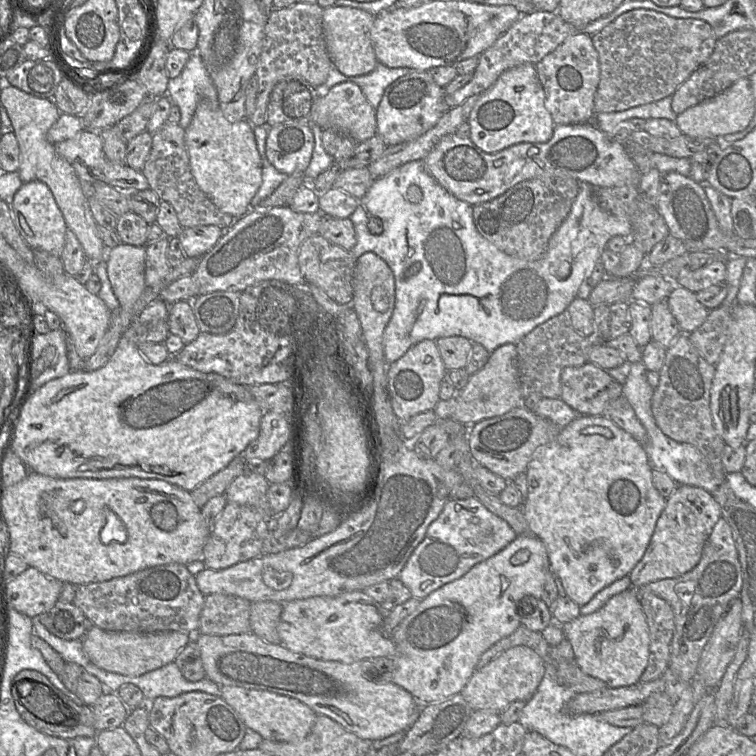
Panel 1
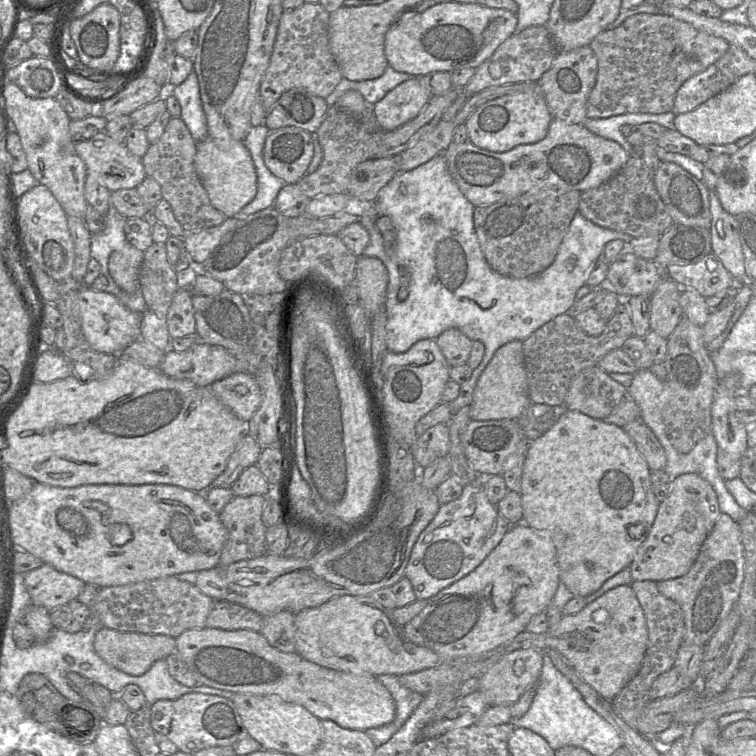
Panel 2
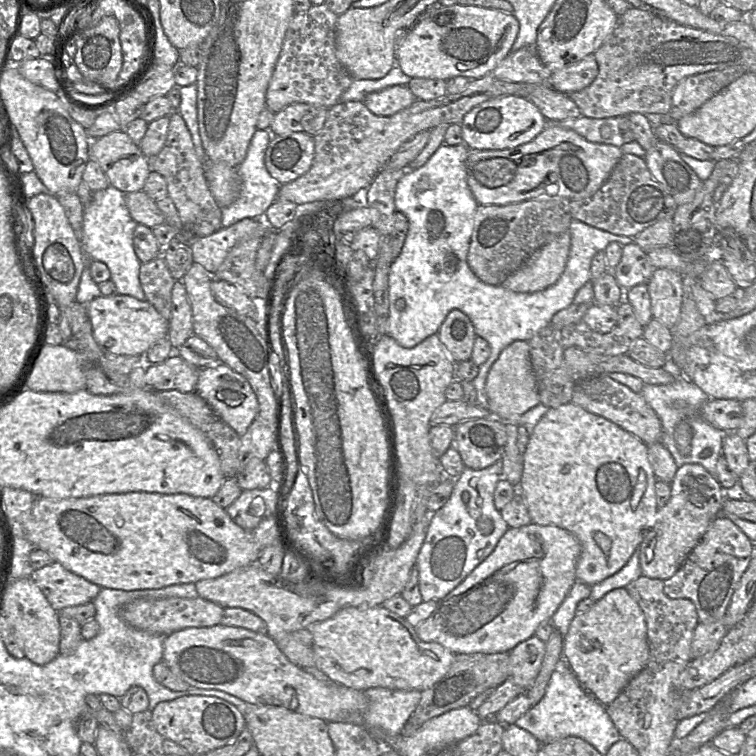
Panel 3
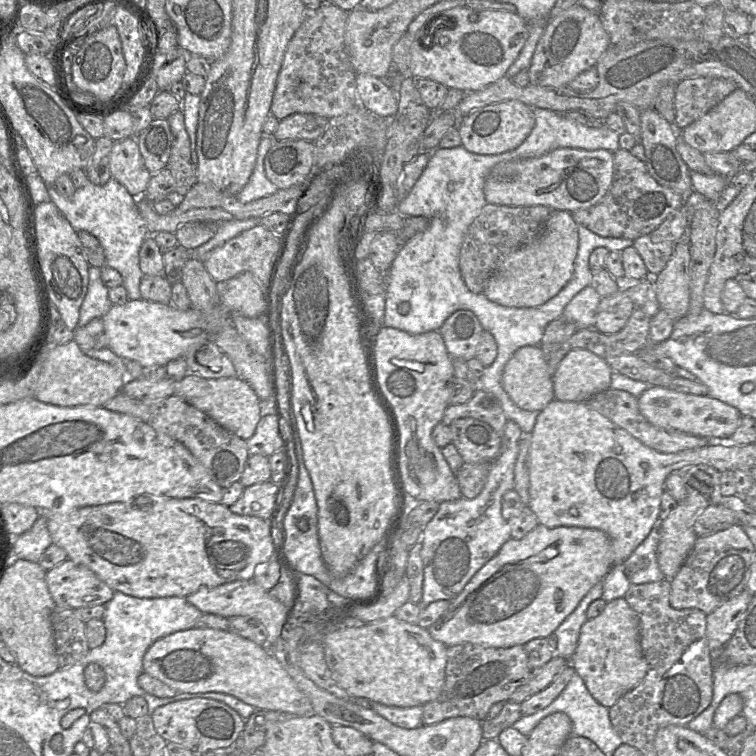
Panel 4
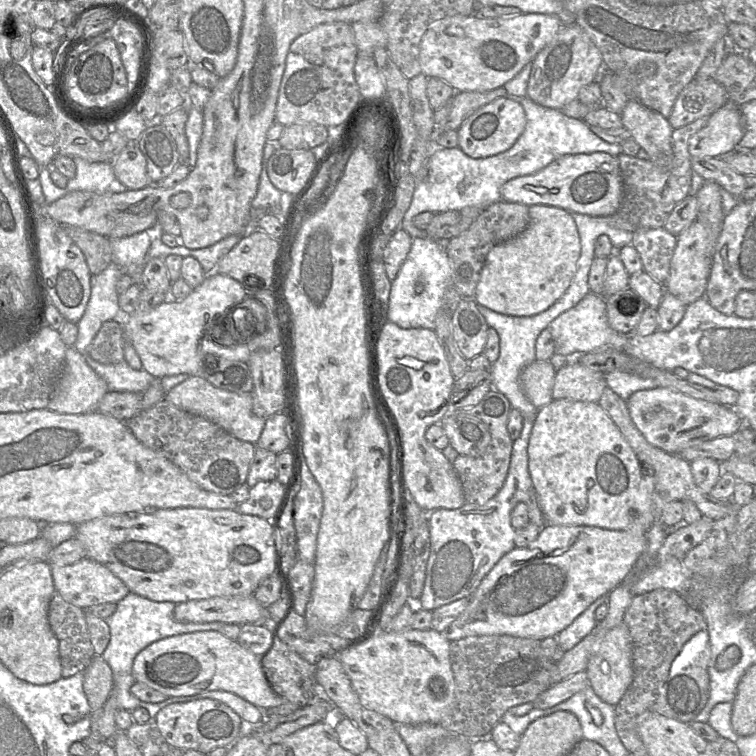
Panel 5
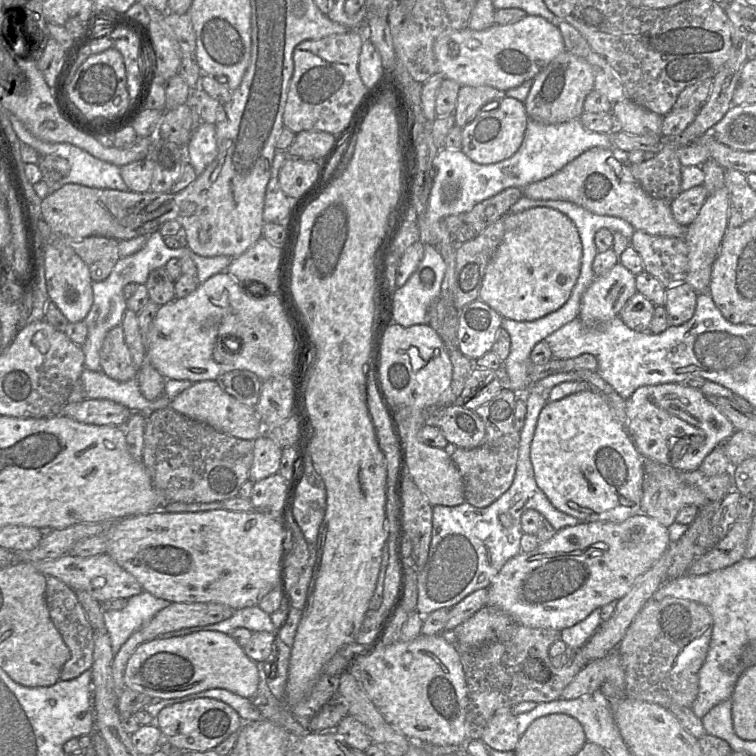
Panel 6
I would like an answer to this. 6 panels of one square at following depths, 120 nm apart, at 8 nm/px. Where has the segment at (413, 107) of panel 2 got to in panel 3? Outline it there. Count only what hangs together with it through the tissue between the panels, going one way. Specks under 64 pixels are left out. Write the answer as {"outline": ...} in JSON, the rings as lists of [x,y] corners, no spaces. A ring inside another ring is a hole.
{"outline":[[[395,85],[367,94],[363,103],[377,116],[391,116],[408,108],[416,100],[408,86]]]}

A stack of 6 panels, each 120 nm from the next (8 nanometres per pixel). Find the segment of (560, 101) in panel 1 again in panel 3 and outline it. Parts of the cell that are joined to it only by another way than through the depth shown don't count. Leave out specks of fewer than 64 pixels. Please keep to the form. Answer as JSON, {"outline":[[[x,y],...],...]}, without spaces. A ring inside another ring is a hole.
{"outline":[[[594,54],[551,73],[547,83],[556,91],[570,94],[588,87],[598,75]]]}

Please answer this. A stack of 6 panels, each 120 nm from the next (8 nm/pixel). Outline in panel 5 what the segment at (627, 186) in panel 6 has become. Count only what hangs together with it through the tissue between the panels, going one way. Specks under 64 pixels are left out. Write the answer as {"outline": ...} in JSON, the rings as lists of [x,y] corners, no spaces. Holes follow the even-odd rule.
{"outline":[[[606,152],[562,156],[540,171],[513,178],[501,187],[501,199],[528,207],[548,205],[591,217],[607,217],[620,207],[622,176],[617,157]]]}

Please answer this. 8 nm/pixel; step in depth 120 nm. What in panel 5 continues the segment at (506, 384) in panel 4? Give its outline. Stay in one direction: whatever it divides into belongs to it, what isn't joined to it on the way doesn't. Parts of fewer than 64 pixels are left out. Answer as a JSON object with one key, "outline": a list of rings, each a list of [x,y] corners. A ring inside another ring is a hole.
{"outline":[[[535,360],[520,374],[520,385],[526,398],[540,409],[552,398],[556,370],[550,361]]]}

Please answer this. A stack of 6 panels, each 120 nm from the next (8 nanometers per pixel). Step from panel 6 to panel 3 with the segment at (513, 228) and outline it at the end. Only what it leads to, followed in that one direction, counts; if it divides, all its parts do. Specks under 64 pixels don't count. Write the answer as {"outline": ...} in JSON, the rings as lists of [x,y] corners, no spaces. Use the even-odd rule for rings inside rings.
{"outline":[[[565,231],[536,251],[501,285],[517,293],[534,293],[550,287],[565,269],[570,244],[570,233]]]}

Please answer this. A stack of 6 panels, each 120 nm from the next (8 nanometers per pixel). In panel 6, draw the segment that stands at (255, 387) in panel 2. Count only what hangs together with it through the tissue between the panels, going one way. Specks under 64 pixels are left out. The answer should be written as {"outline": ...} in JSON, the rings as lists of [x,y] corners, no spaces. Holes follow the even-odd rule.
{"outline":[[[204,380],[193,385],[170,402],[170,407],[186,417],[205,423],[215,430],[238,439],[255,441],[263,435],[263,424],[255,407],[247,406],[224,392],[216,381]]]}

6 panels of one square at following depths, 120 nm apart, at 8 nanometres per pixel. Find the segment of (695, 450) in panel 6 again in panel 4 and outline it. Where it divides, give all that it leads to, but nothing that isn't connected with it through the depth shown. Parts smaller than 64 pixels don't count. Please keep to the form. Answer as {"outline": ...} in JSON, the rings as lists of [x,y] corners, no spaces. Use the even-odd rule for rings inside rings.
{"outline":[[[658,386],[649,387],[644,391],[638,397],[638,406],[641,414],[656,427],[680,431],[717,442],[730,441],[741,418],[736,408],[709,395],[693,395]]]}

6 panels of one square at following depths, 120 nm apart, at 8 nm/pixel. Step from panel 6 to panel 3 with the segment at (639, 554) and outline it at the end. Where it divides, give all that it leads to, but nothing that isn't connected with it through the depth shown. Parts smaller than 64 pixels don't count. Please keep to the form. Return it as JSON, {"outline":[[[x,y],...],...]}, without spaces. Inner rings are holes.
{"outline":[[[530,523],[509,528],[493,552],[457,587],[438,601],[433,614],[417,625],[417,636],[424,642],[436,642],[454,654],[510,652],[519,643],[535,635],[538,626],[550,621],[573,584],[581,546],[576,537],[554,525]]]}

